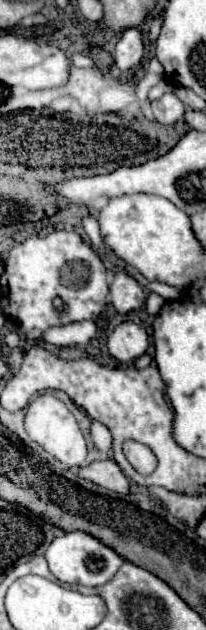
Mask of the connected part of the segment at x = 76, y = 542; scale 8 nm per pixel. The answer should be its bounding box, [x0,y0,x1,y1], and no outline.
[46,531,124,587]

